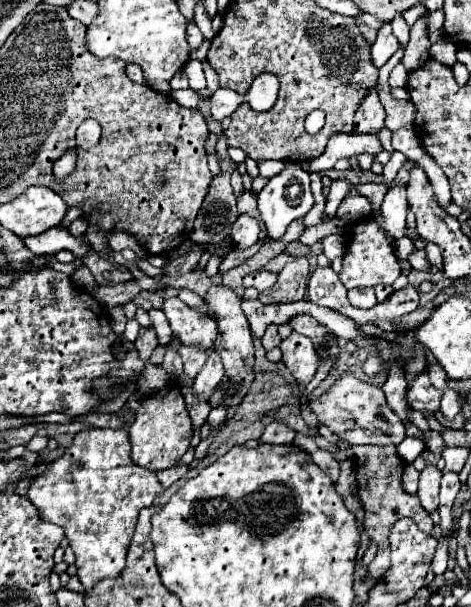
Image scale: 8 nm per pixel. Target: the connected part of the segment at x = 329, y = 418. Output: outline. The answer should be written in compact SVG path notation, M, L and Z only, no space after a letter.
M342 373L338 383L320 399L310 401L310 409L318 415L318 421L324 423L330 431L334 431L340 439L348 441L350 445L400 445L406 437L406 427L390 411L384 391L376 385L364 383L356 379L352 373Z

